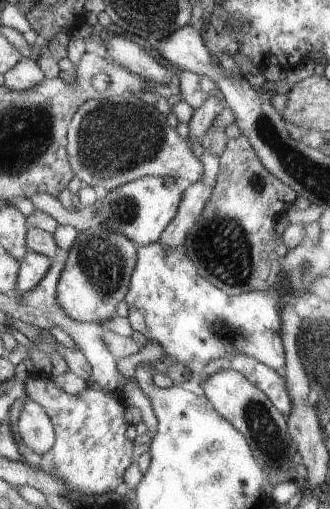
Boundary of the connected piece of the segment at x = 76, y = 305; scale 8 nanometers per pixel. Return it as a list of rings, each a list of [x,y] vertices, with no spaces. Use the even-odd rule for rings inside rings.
[[[94,221],[86,231],[80,232],[76,244],[68,252],[68,260],[62,272],[58,285],[58,302],[66,310],[66,314],[78,322],[98,323],[106,322],[116,316],[118,304],[126,299],[131,284],[131,276],[138,263],[139,249],[136,243],[122,232],[110,230],[108,224]]]

